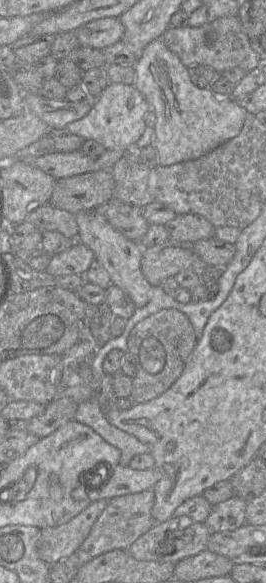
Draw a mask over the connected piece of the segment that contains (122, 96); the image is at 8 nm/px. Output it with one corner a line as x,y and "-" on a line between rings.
110,83
92,102
90,112
83,118
69,123
66,128
85,140
95,140
107,150
134,150
145,131
145,114
149,105
133,85

